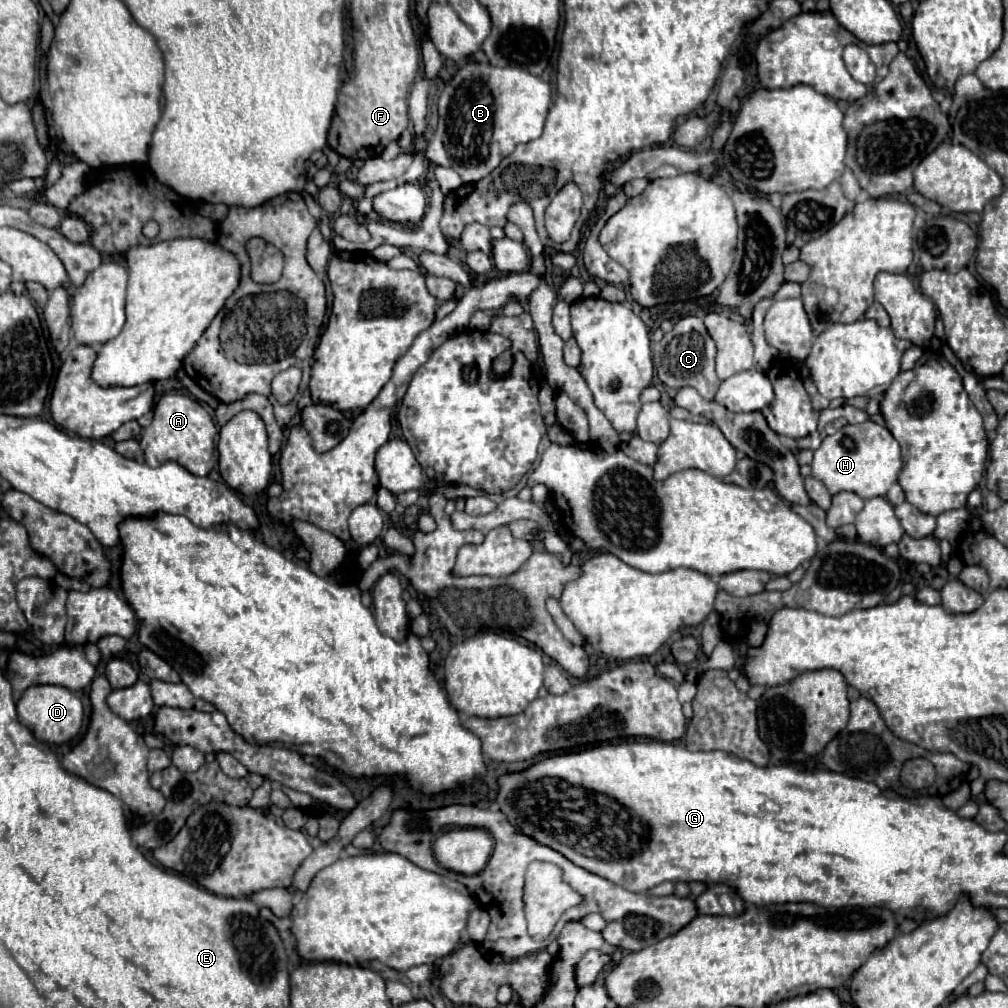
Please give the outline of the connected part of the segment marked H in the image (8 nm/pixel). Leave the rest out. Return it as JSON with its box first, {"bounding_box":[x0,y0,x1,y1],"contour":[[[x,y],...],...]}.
{"bounding_box":[812,421,902,499],"contour":[[[866,421],[860,425],[842,427],[838,433],[828,435],[814,451],[812,477],[822,481],[826,489],[836,495],[838,491],[852,491],[862,499],[884,497],[890,485],[898,479],[902,469],[900,445],[892,433],[878,423]]]}

